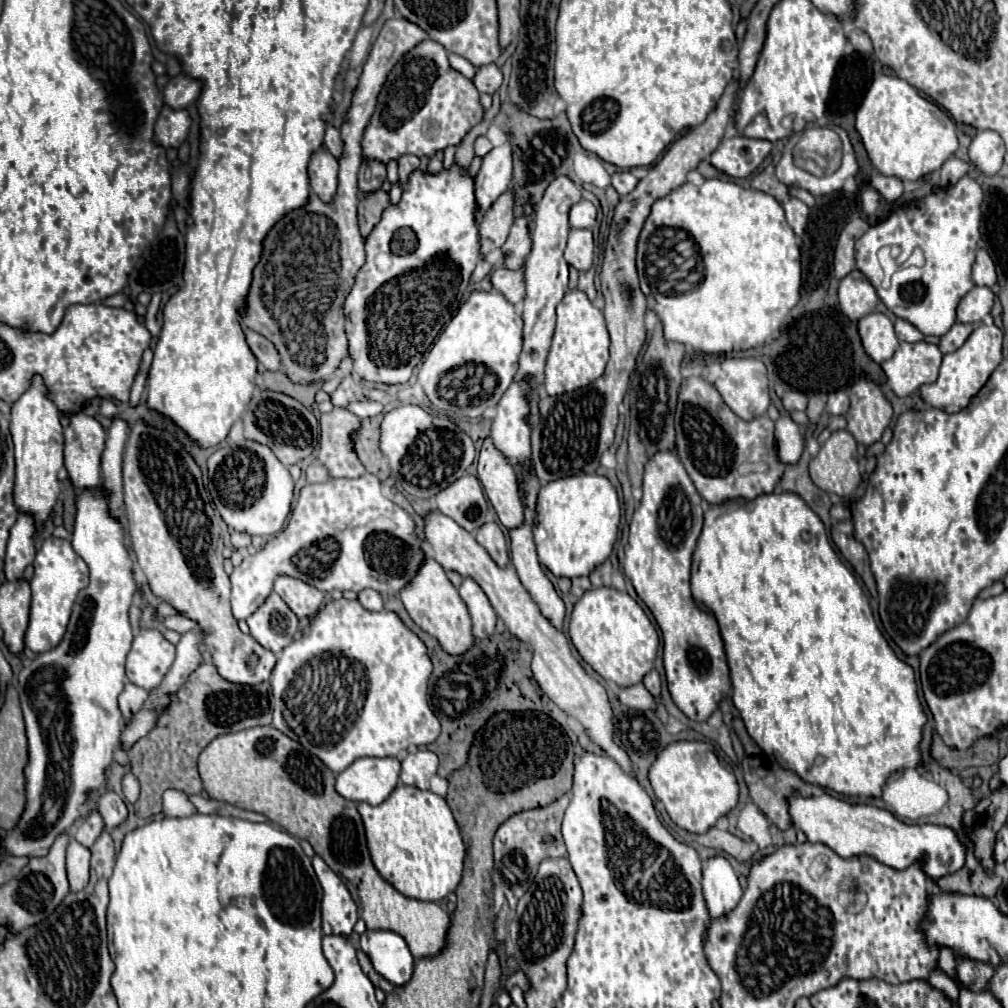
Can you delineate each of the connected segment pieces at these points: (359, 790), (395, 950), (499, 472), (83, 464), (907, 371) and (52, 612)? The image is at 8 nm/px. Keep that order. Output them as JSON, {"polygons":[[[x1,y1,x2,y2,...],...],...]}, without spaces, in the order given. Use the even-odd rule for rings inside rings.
{"polygons":[[[360,757,338,773,336,791,350,801,380,805,398,785,400,761,396,757]],[[366,931,360,935,360,949,370,957,374,969,386,977,392,985,406,985,414,971,414,957,406,945,406,941,392,931]],[[490,439,484,441,478,457,478,479,494,505,504,527,512,529,522,521,522,501,518,495,516,473,504,461,504,455,496,451]],[[74,413,70,417,70,425,64,429,64,467,68,471,72,485,78,491,96,489,100,485,102,481,100,455,104,451,104,439,106,439,106,433,94,417,88,417,84,413]],[[918,341,916,345,912,343,900,343,894,357,882,363,882,371,886,375,886,385,898,395,898,397,908,397,914,391,918,391,926,383,934,383,938,379,938,369,942,365,942,353,936,345]],[[48,537,44,539,42,547,36,553,34,577,30,585,32,585,32,607,28,629,24,635,24,645,34,653,44,653,48,649,54,649,64,637,76,595,80,589,88,585,88,567,84,559,74,551,68,539]]]}

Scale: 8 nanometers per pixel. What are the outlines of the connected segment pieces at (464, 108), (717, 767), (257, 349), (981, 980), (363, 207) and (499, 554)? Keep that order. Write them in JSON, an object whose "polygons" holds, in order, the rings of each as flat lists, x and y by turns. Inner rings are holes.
{"polygons":[[[424,39,414,49,410,49,390,71,380,95,376,109,370,117,370,123,362,135,362,159,364,161,380,161,388,165,390,161,398,161,402,155,416,155,432,159,438,151,446,151,446,147,458,147,462,139,484,119,484,107,480,103,480,93,470,79,462,73,454,71,448,63,448,51,432,41]],[[674,741,662,749,650,765,648,779,654,795,664,803,670,819,684,831,706,833,720,817,724,817,738,803,738,783,730,767,726,767,714,753,710,743]],[[244,329,244,333,246,333,246,341,248,341,252,353,256,355,258,363,264,365,270,371,278,371,280,369,280,355,276,353,274,345,266,337,262,337,260,333,256,333,256,331]],[[960,959,958,965,956,965,956,977,958,977,958,981,960,981,966,989,970,989,970,991,974,991,974,993,984,991,984,989,988,987,988,981,990,981,992,973,994,973,992,965,982,963,982,961]],[[378,191,374,195,360,195,358,201,358,223,360,223,360,233,364,239,370,237,372,229,380,223,384,209,388,209,390,197,386,191]],[[496,523,482,525,478,529,478,533,476,533,476,541,488,551,488,555,492,557,492,561,498,567,506,567,508,565,508,561,510,561,508,543,506,543,504,531,500,529,500,525,496,525]]]}

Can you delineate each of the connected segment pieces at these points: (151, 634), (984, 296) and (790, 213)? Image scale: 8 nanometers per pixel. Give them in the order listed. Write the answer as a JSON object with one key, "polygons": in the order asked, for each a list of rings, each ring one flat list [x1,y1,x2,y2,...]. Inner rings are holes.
{"polygons":[[[142,629,126,657,126,677,130,683,150,691,168,673,176,659,176,647,158,629]],[[974,287,966,293,958,305,958,321,968,325,980,325,990,315,994,305,994,293,988,287]],[[790,197,788,201,784,201,782,207,784,207,784,211,786,211,786,221,788,221,788,225,794,229,796,235,802,235,802,233,804,233,804,225,806,225,806,221,808,221,810,209,808,209,800,199,796,199,796,197]]]}

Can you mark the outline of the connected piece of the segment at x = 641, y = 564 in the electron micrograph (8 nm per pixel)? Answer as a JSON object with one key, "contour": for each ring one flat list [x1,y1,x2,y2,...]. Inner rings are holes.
{"contour":[[656,451,650,461,644,467,644,485,642,485,642,501,636,507,632,521,630,521,630,537,624,557,624,575,632,581,638,597,646,603,646,607,652,611,658,627,662,629,664,639,664,669,666,669,666,681,670,695,678,709,692,721,706,721,710,713,718,707,720,699,730,689,730,673,726,665,724,645,718,631,718,623,712,613,704,611,690,593,690,561,692,551,696,547,696,541,702,531,704,523,704,511,702,511,702,499,686,473,680,457,670,451]]}

